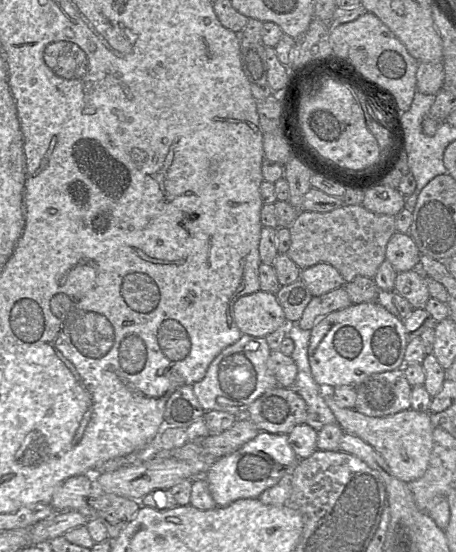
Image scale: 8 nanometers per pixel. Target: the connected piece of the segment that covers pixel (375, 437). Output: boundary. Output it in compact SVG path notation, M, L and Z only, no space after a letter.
M331 389L323 391L323 398L344 433L357 436L372 446L399 480L410 483L423 476L433 447L431 412L419 412L410 408L387 417L369 417L354 409L340 407L335 402Z

